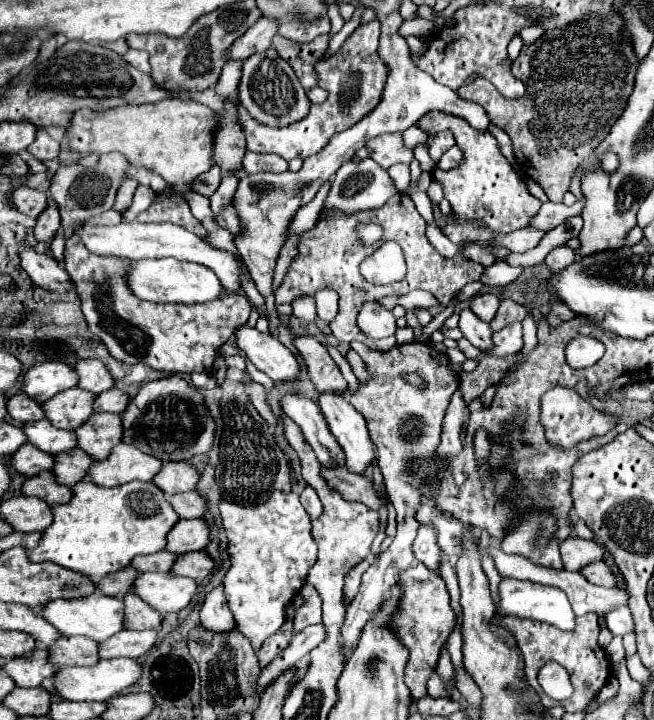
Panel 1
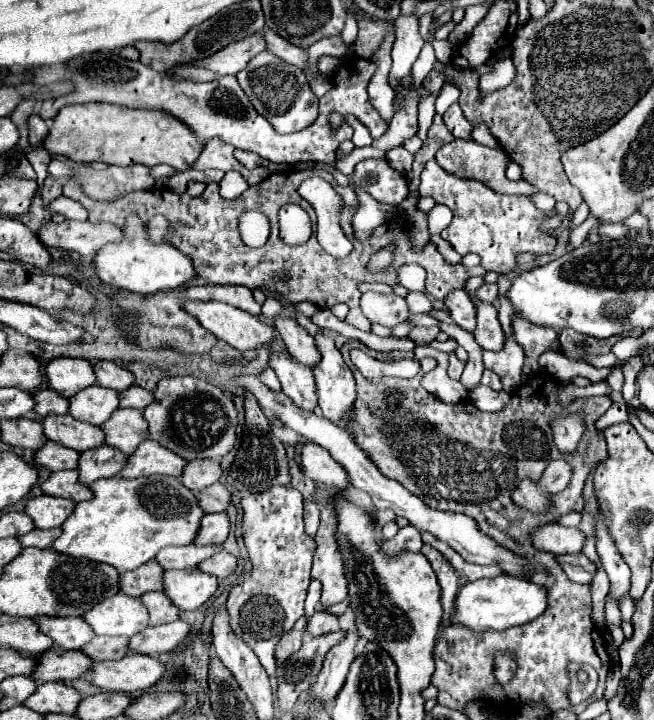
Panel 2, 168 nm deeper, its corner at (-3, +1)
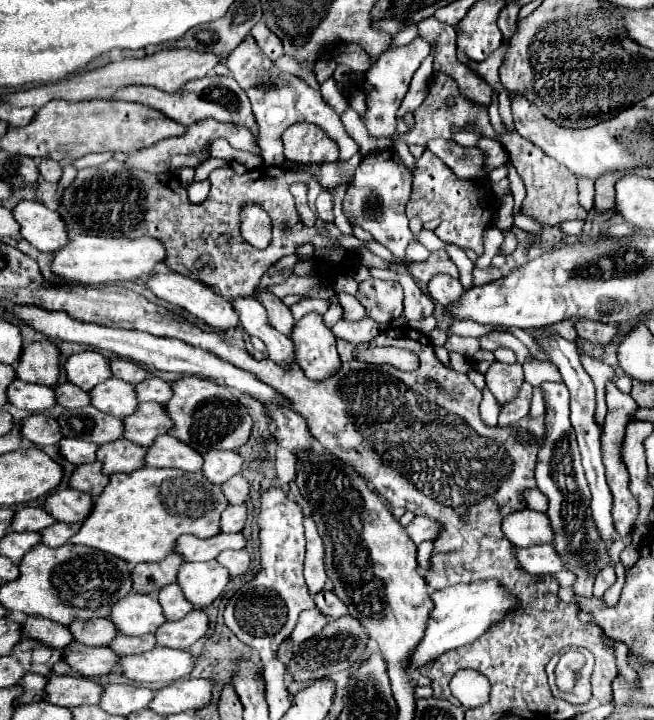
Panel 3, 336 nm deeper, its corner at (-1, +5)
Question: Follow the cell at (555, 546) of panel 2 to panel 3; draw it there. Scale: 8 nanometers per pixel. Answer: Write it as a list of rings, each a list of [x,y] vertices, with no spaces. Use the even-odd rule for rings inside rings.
[[[522,509],[502,519],[502,533],[514,547],[530,547],[540,543],[552,543],[554,531],[546,513]]]

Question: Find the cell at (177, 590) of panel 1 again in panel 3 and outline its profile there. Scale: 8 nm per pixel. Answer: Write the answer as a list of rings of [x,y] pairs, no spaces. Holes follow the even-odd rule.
[[[218,561],[184,563],[178,573],[178,585],[196,609],[204,609],[218,599],[228,583],[230,573]]]

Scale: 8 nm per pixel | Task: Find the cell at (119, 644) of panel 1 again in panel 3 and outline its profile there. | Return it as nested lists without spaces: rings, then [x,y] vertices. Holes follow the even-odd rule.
[[[192,611],[186,619],[180,621],[166,621],[156,631],[158,645],[172,647],[172,649],[188,649],[192,643],[202,639],[208,631],[208,615],[204,611]]]

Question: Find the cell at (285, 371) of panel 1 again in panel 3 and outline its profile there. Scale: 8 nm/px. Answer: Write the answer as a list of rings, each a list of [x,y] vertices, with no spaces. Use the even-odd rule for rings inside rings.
[[[154,273],[146,285],[158,299],[164,299],[180,309],[186,309],[188,313],[192,313],[194,317],[198,317],[200,321],[204,321],[206,325],[218,331],[228,331],[230,327],[238,325],[238,313],[234,311],[230,301],[222,299],[222,295],[216,295],[214,291],[210,291],[210,287],[206,287],[204,283],[198,283],[196,279],[190,279],[178,273]]]

